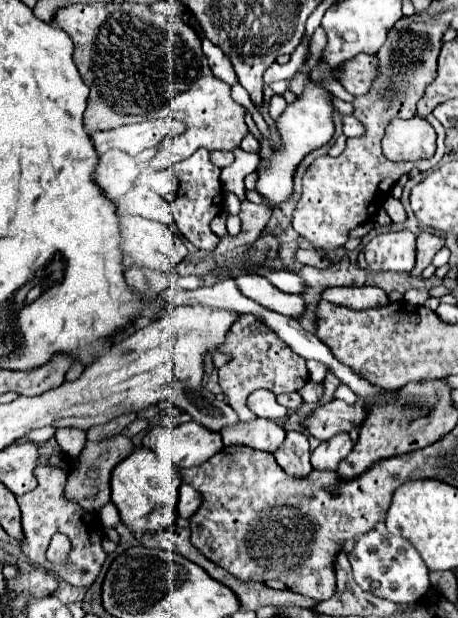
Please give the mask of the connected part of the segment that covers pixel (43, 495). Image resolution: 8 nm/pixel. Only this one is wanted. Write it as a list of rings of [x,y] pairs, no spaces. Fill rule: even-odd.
[[[55,439],[39,445],[41,461],[39,461],[39,465],[35,469],[39,485],[33,491],[17,497],[17,503],[21,507],[21,527],[23,527],[21,551],[29,557],[31,563],[35,563],[35,565],[59,575],[67,583],[77,585],[77,587],[91,587],[95,577],[99,575],[101,565],[105,563],[105,557],[107,557],[107,553],[101,547],[101,539],[105,537],[105,531],[103,531],[99,513],[89,513],[81,505],[69,501],[63,495],[63,489],[65,489],[65,483],[67,483],[65,471],[47,465],[49,455],[55,453],[55,451],[59,451],[59,445],[57,445]],[[57,531],[67,535],[69,541],[71,541],[71,551],[69,551],[67,563],[63,563],[63,565],[55,565],[55,563],[47,561],[47,557],[45,557],[45,551],[47,551],[47,547],[51,543],[51,537]]]

